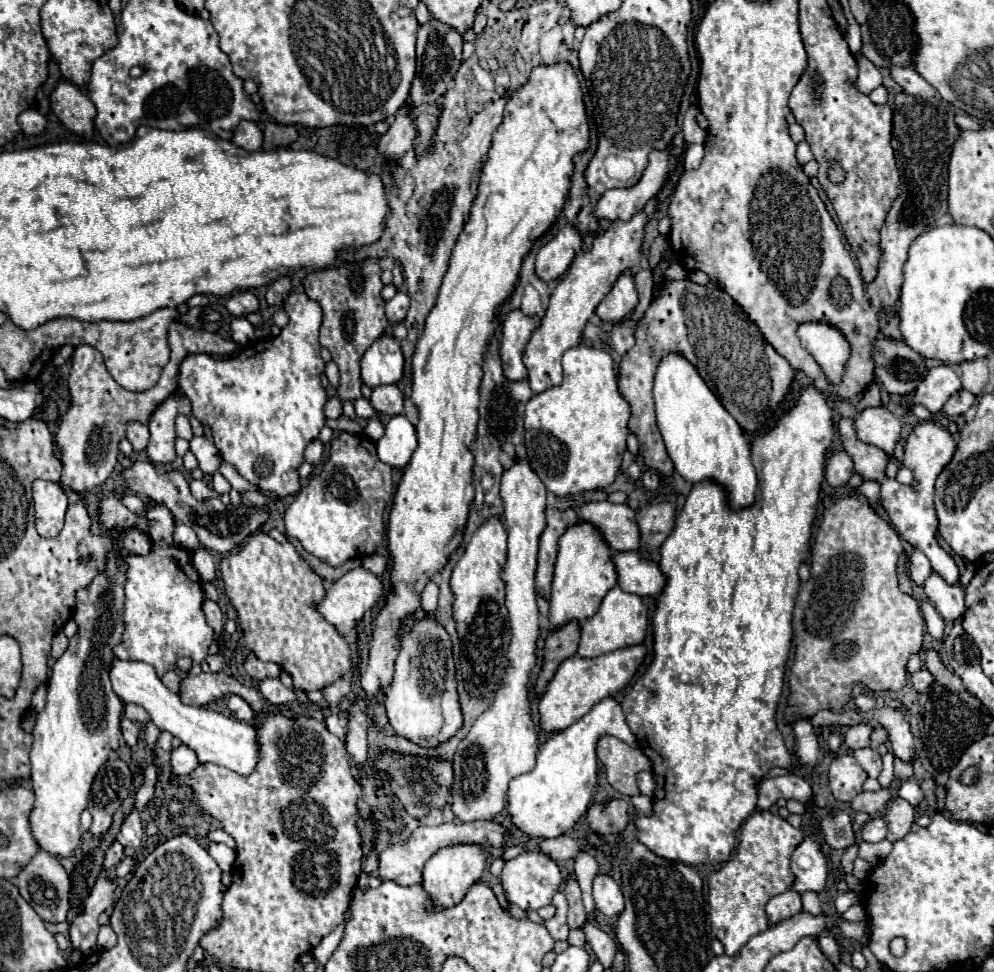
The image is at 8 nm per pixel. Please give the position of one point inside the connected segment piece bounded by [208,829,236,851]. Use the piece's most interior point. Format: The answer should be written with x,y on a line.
219,835

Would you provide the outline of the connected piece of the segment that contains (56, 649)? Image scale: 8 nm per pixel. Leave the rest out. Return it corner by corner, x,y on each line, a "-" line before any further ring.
59,632
59,634
53,638
53,650
51,650
53,660
57,660
57,658
67,650
67,644
69,644
69,640
67,640
67,636
65,636
63,632

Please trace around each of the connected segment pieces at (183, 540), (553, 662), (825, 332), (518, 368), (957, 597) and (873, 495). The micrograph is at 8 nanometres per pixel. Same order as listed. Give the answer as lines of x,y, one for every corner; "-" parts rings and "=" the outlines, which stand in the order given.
177,524
177,528
175,528
175,544
200,547
199,538
195,536
195,532
191,528
187,528
187,524
=
577,620
565,622
563,626
559,626
557,630
553,630
547,636
547,640
545,640
545,662
543,662
543,670
537,678
537,684
535,684
535,694
543,694
547,684
551,682
551,678
555,676
559,664
577,652
579,636
581,636
581,628
579,628
=
807,322
799,324
797,336
803,348
817,360
829,384
839,384
851,354
851,344
847,344
843,332
825,322
=
521,310
509,312
507,320
503,322
503,340
501,340
501,362
503,362
503,374
507,380
525,380
527,368
521,360
525,346
531,338
531,332
541,324
541,320
525,316
=
931,574
929,580
925,582
923,590
927,598
935,604
937,612
943,616
947,622
955,622
957,618
963,616
965,612
965,600
963,600
963,588
970,582
968,577
963,577
962,585
951,586
947,584
939,574
=
863,482
863,484
859,486
859,492
861,492
871,504
875,504
875,502
879,502
879,488
881,488
879,482

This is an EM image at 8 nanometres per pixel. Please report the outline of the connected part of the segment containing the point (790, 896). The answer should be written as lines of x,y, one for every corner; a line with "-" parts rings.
791,888
779,896
773,896
767,902
767,916
771,924
777,924
789,916
795,916
801,910
801,896
799,892
791,892

